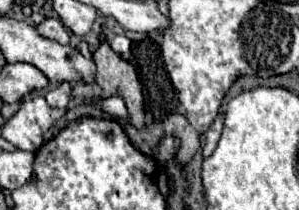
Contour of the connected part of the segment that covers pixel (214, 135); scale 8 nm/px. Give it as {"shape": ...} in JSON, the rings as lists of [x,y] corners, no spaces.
{"shape":[[[219,115],[215,119],[215,123],[211,125],[211,129],[205,133],[205,145],[203,145],[203,157],[209,157],[215,151],[215,145],[221,137],[221,127],[223,127],[223,115]]]}

